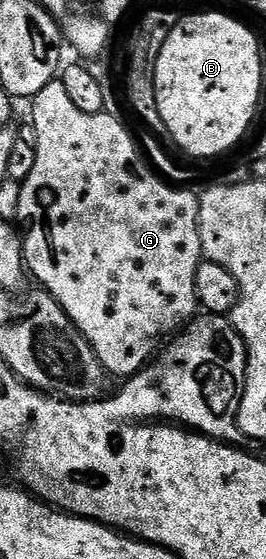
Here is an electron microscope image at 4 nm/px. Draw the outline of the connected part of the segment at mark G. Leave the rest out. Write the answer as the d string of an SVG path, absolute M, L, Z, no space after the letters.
M54 78L32 100L34 108L30 111L29 122L36 129L36 165L32 165L32 173L20 187L20 199L17 218L23 219L30 228L24 231L24 262L27 272L39 279L41 286L58 302L67 317L78 327L80 333L90 343L96 357L102 362L103 369L111 376L129 377L137 375L157 356L164 341L199 314L200 304L196 293L196 269L204 261L200 229L198 228L199 196L193 195L190 189L179 189L171 185L154 170L149 162L142 160L130 131L111 113L80 113L76 104L68 98L61 78Z

